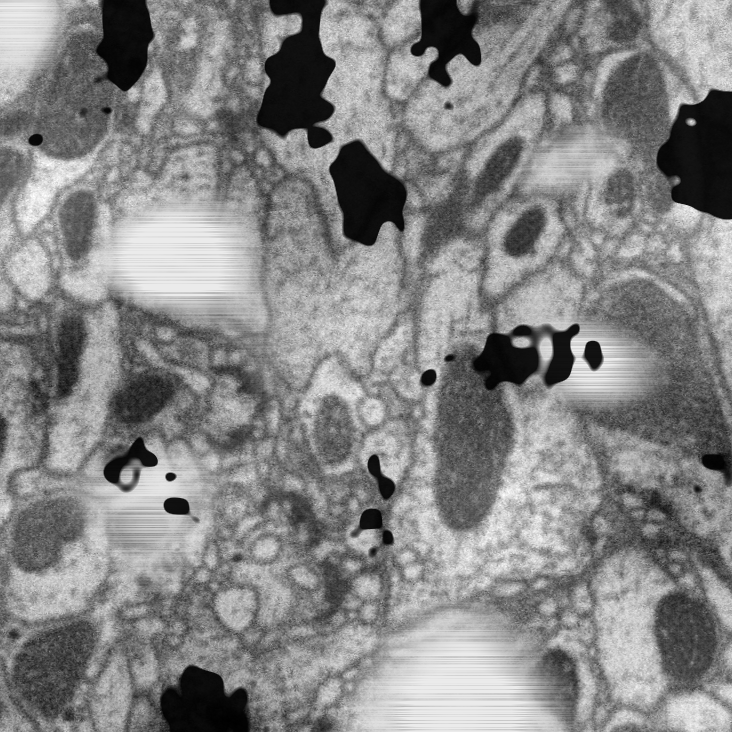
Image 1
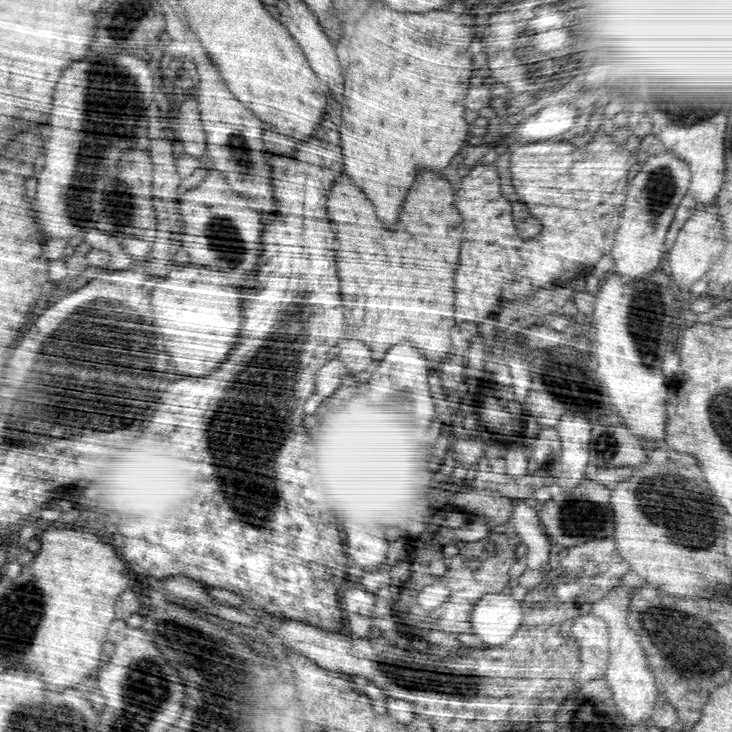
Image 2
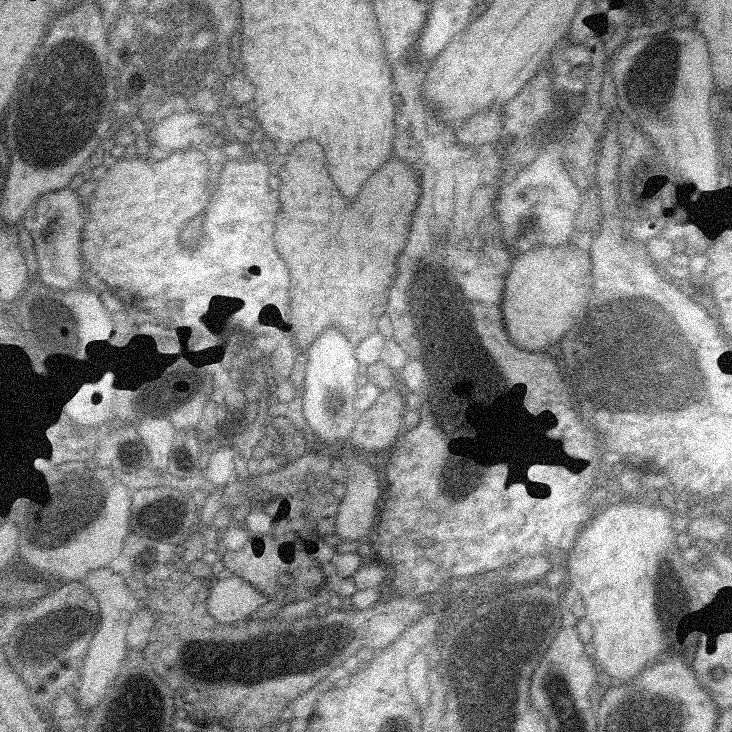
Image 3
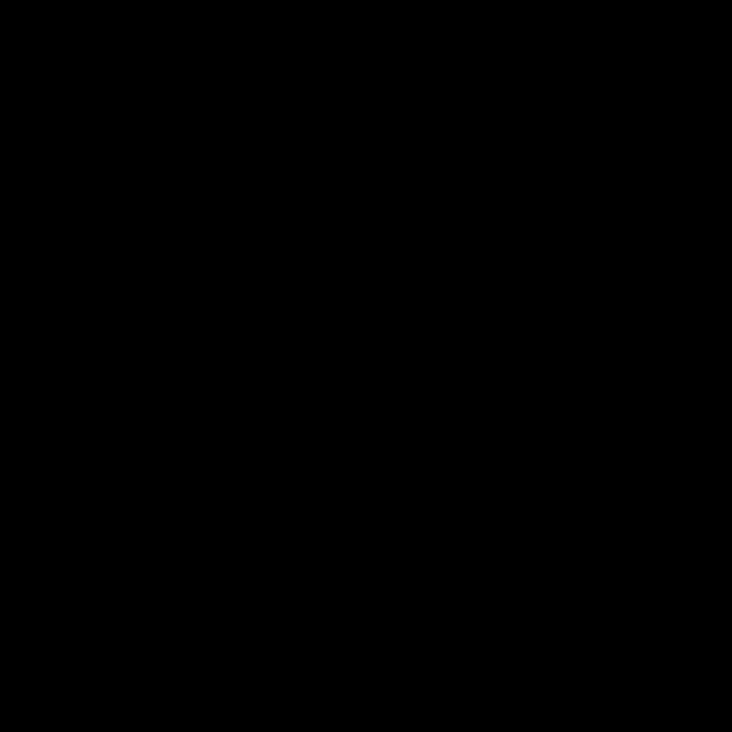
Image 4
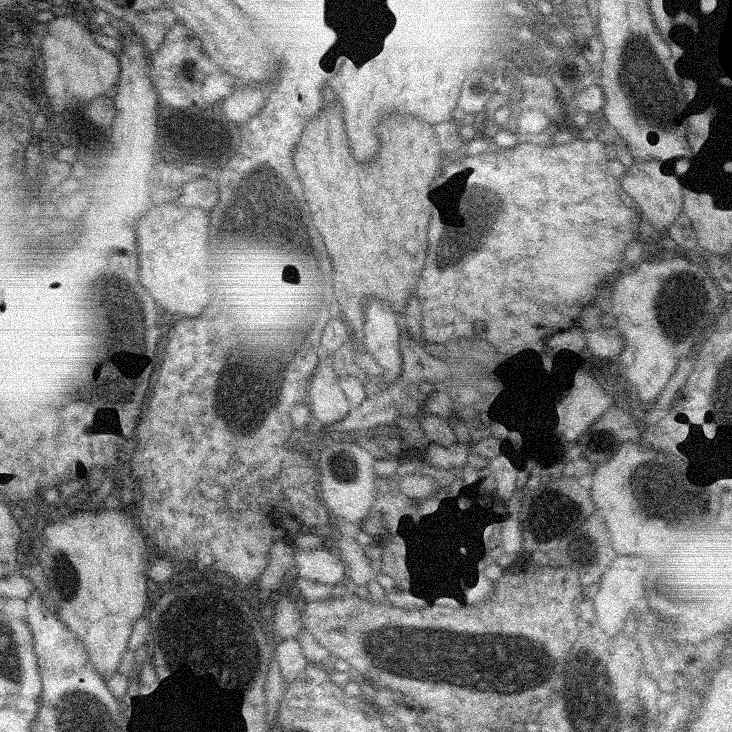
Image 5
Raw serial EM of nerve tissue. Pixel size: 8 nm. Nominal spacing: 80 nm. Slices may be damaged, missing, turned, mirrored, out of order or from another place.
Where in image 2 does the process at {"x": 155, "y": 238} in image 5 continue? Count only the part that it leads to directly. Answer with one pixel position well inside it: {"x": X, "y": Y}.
{"x": 198, "y": 312}

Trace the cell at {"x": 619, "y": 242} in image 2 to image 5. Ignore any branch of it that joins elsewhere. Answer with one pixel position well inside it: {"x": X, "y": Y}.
{"x": 654, "y": 188}

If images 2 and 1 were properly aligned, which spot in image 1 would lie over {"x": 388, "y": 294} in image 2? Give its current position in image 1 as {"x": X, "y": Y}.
{"x": 351, "y": 300}

